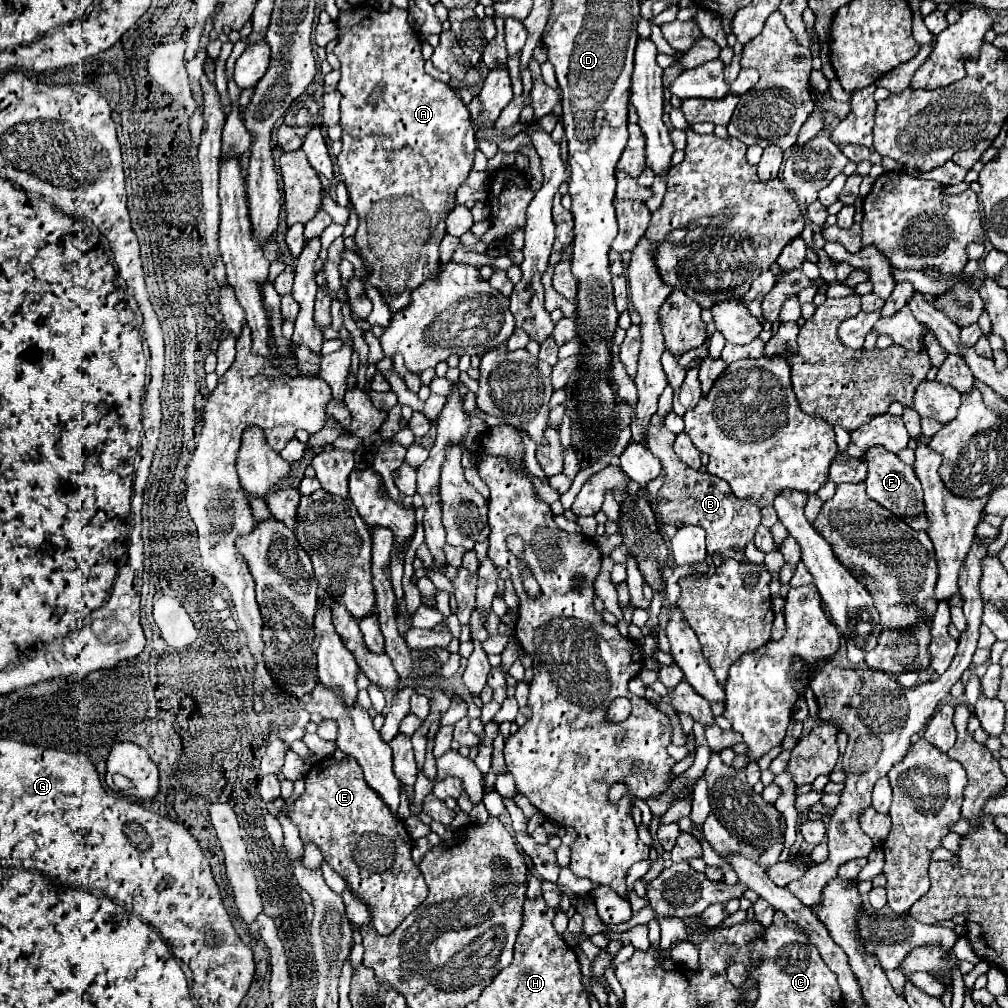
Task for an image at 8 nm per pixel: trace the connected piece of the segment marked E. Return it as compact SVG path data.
M325 758L313 764L305 776L305 794L295 800L289 818L297 824L301 840L317 844L333 870L349 882L355 898L371 908L379 934L391 934L427 898L423 874L411 860L413 842L405 824L395 820L377 792L367 786L355 758Z

